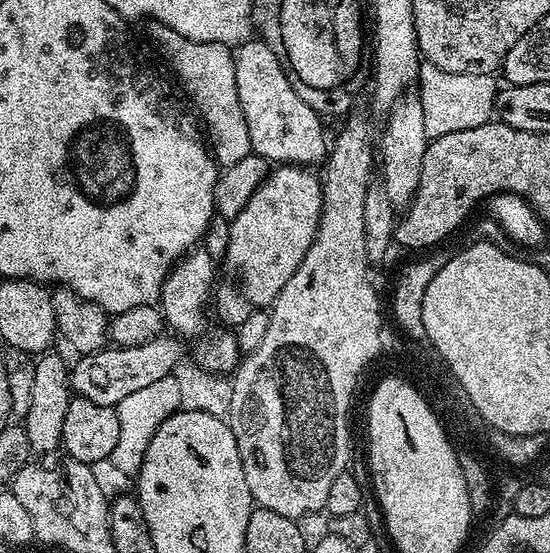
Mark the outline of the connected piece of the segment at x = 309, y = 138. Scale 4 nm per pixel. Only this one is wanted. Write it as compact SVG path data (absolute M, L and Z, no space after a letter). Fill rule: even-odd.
M249 38L235 49L234 55L238 100L249 130L251 151L276 166L323 165L330 151L329 137L328 140L324 137L325 121L320 113L298 98L278 58L274 58L274 50L262 39Z

